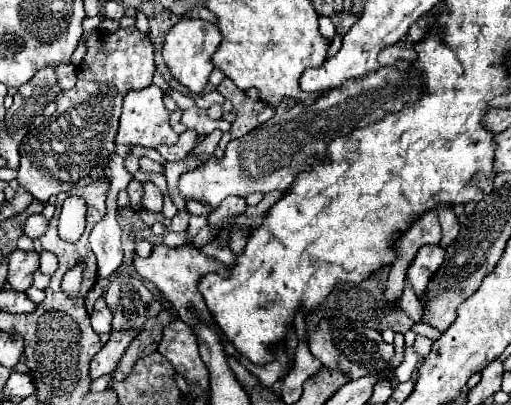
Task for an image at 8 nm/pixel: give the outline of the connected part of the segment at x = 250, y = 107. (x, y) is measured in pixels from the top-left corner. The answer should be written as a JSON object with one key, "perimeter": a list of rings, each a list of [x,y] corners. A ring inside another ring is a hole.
{"perimeter":[[[228,78],[222,80],[222,84],[216,88],[224,98],[232,100],[234,104],[234,112],[236,112],[236,122],[232,124],[230,128],[230,136],[232,140],[236,138],[242,138],[244,134],[248,134],[250,130],[258,128],[260,124],[264,124],[270,116],[274,116],[274,108],[266,106],[264,102],[258,102],[258,100],[250,100],[246,98],[246,94],[234,86],[234,82],[230,82]]]}

